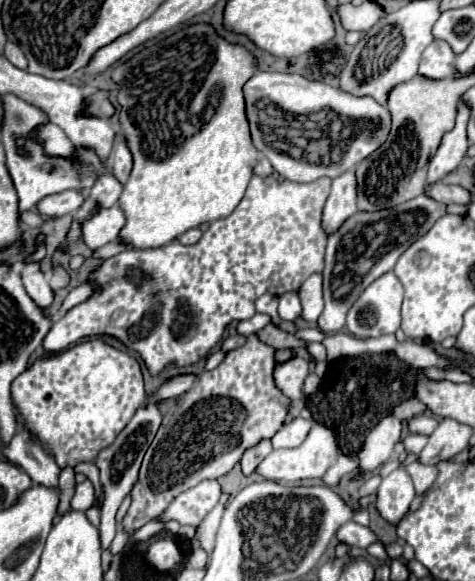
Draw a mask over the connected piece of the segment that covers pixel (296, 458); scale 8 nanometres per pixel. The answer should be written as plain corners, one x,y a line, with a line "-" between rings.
314,423
314,427
310,429
306,441
300,447
294,449
274,449
260,465
258,465
258,473
264,479
270,481
302,481
302,479
322,479
326,475
326,471
330,469
330,465
336,461
340,449
338,449
338,439
336,433
319,423

